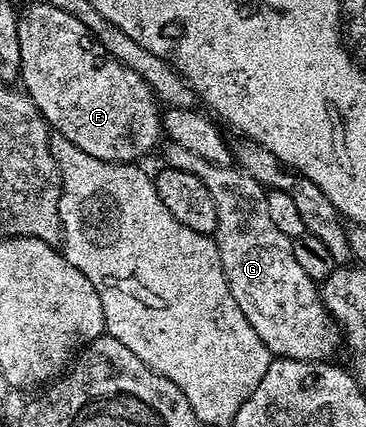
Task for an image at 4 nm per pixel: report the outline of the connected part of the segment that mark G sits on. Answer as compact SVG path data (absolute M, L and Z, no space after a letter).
M173 144L161 147L166 166L171 166L184 172L192 172L212 192L212 200L216 200L216 216L218 223L212 235L218 244L220 260L224 268L224 276L228 280L228 288L240 304L240 312L248 316L248 324L256 328L256 336L264 340L271 355L279 358L295 358L309 362L325 362L335 357L338 346L340 350L340 331L338 323L326 313L319 287L309 278L300 264L296 264L296 256L292 256L292 239L284 236L276 224L268 217L268 200L262 183L252 180L243 170L233 165L217 166L192 152L188 148L180 148Z

